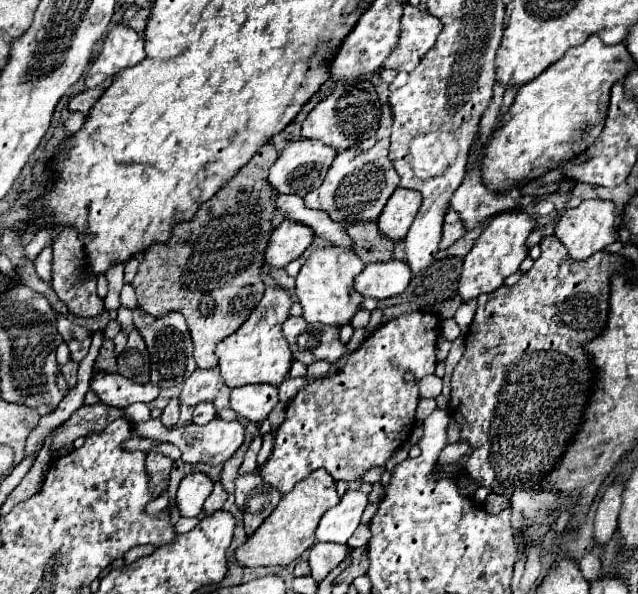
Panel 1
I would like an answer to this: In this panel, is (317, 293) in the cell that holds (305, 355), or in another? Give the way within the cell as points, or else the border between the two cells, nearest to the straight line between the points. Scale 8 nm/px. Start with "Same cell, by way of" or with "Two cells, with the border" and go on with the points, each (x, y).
Two cells, with the border (303, 317), (303, 319), (309, 323), (320, 323), (340, 327)

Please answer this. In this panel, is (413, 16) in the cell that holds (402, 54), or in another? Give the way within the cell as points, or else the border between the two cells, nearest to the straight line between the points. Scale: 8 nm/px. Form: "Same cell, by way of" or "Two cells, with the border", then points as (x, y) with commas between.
Same cell, by way of (413, 35)

